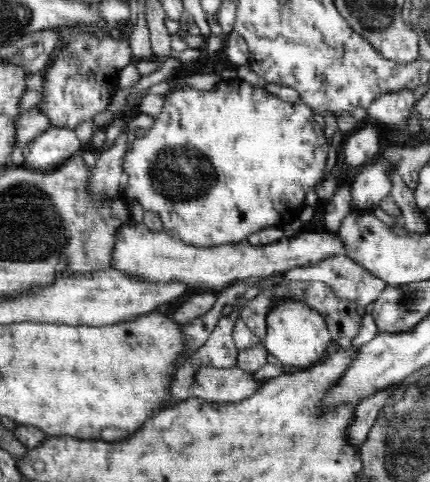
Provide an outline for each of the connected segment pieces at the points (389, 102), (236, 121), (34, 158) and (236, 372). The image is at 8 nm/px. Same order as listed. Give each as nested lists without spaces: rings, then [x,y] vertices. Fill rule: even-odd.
[[[408,90],[396,92],[396,95],[386,95],[376,99],[366,109],[366,119],[372,123],[396,126],[404,129],[414,110],[414,93]]]
[[[236,77],[235,79],[230,80],[214,80],[212,87],[210,90],[199,88],[198,90],[194,90],[194,86],[192,88],[187,88],[186,90],[175,90],[174,92],[171,92],[171,90],[166,93],[165,95],[166,100],[164,100],[164,108],[162,108],[162,112],[160,112],[160,115],[156,117],[154,124],[152,124],[152,127],[149,129],[146,129],[146,134],[142,136],[142,138],[134,138],[134,142],[128,142],[127,151],[124,155],[124,175],[125,175],[125,181],[123,183],[122,189],[121,189],[121,196],[124,198],[124,201],[128,205],[134,206],[136,204],[136,200],[138,201],[138,204],[142,206],[144,211],[150,211],[155,212],[163,222],[163,231],[169,235],[170,237],[175,237],[176,239],[179,239],[183,244],[188,244],[192,247],[196,248],[208,248],[208,247],[216,247],[226,244],[236,244],[240,243],[248,238],[248,236],[251,236],[254,234],[254,232],[259,232],[260,230],[263,230],[268,227],[272,226],[282,226],[286,224],[287,222],[292,222],[294,219],[298,219],[298,212],[304,207],[304,198],[306,198],[306,194],[316,186],[316,184],[319,184],[319,182],[324,178],[323,170],[326,165],[328,165],[328,153],[329,153],[329,147],[325,138],[325,132],[320,127],[320,124],[316,122],[316,118],[314,118],[313,111],[307,106],[304,105],[301,101],[298,101],[295,104],[290,104],[290,102],[284,102],[280,100],[280,98],[274,96],[273,93],[270,93],[266,90],[266,88],[260,88],[256,85],[253,85],[251,83],[247,83],[246,81],[242,81],[240,77]]]
[[[53,127],[21,147],[23,165],[34,169],[57,168],[69,156],[85,150],[74,130]]]
[[[202,364],[189,384],[189,396],[207,401],[236,402],[252,396],[262,381],[236,366],[214,368]]]

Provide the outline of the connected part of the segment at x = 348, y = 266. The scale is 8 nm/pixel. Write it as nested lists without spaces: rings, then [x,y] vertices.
[[[348,254],[332,255],[320,263],[290,269],[284,272],[283,279],[285,281],[317,280],[328,285],[340,298],[354,302],[357,306],[364,307],[372,304],[387,287],[387,284],[383,280],[372,276],[369,270],[354,262]]]

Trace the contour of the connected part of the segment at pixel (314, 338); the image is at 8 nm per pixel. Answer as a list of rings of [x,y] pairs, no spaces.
[[[291,300],[278,302],[266,319],[267,334],[263,340],[265,348],[272,356],[276,356],[286,368],[290,366],[308,368],[318,363],[325,356],[327,348],[333,343],[324,316],[297,302],[291,302]]]

